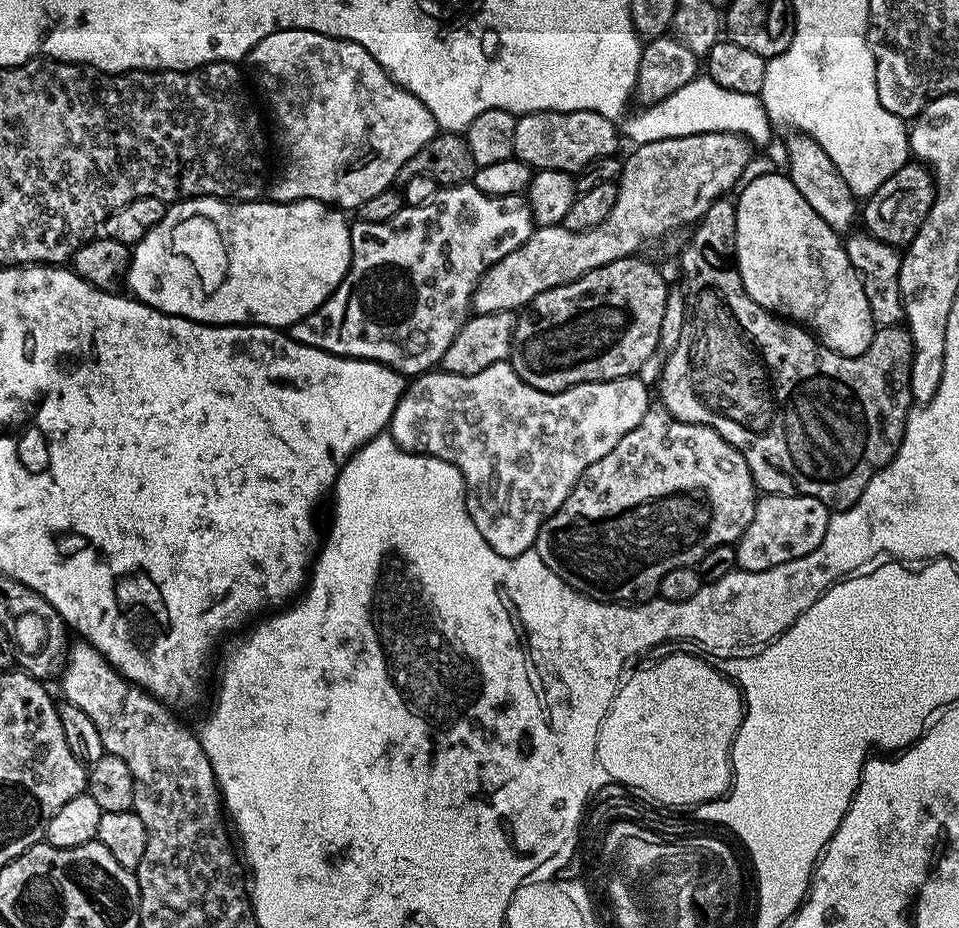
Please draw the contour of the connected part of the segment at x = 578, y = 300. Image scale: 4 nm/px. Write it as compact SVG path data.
M639 255L627 256L626 258L618 258L606 266L598 266L594 270L582 274L582 278L578 278L574 282L563 284L562 286L554 286L550 290L538 294L526 305L523 311L516 316L516 325L514 326L514 334L512 335L512 350L510 353L511 366L518 374L518 378L522 378L522 382L526 382L543 392L561 392L570 386L578 386L586 382L606 382L607 380L617 380L623 376L637 375L641 371L639 368L652 355L657 355L660 347L662 313L666 310L666 294L668 293L670 284L669 281L664 281L663 274L650 261L640 259Z

